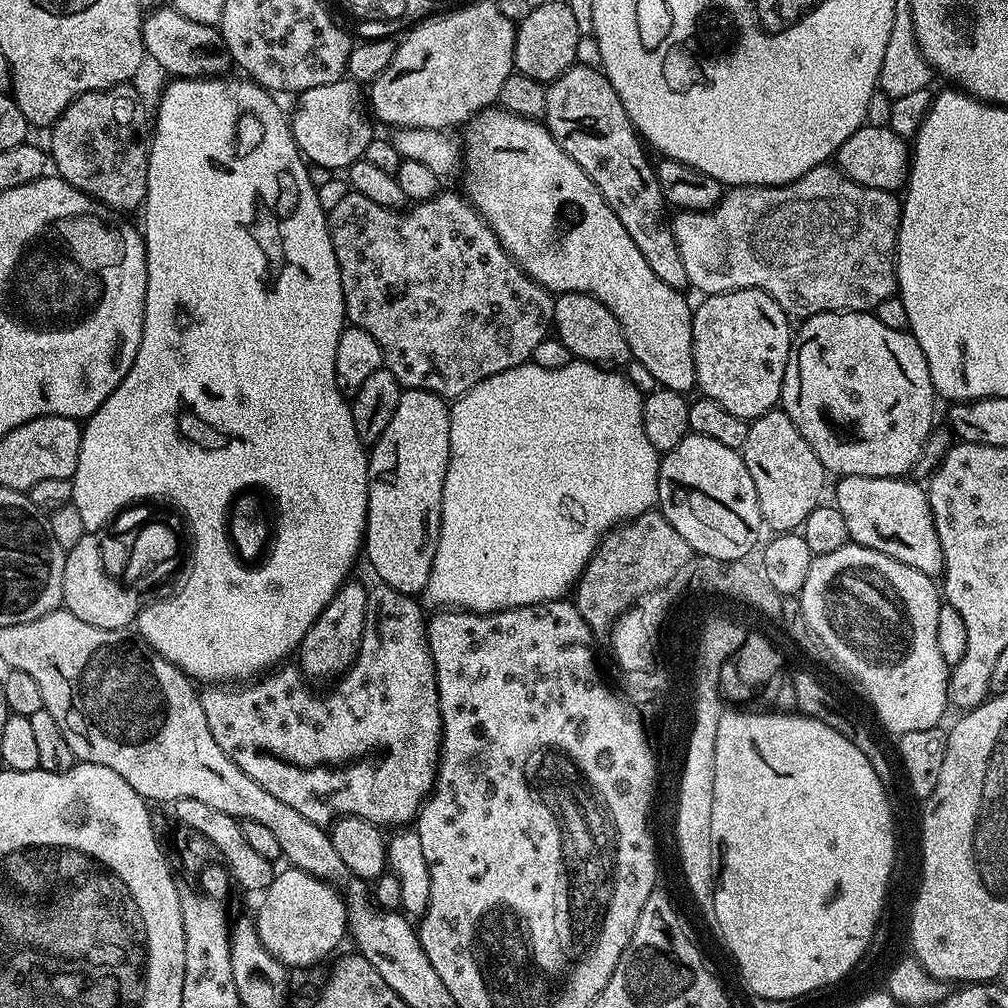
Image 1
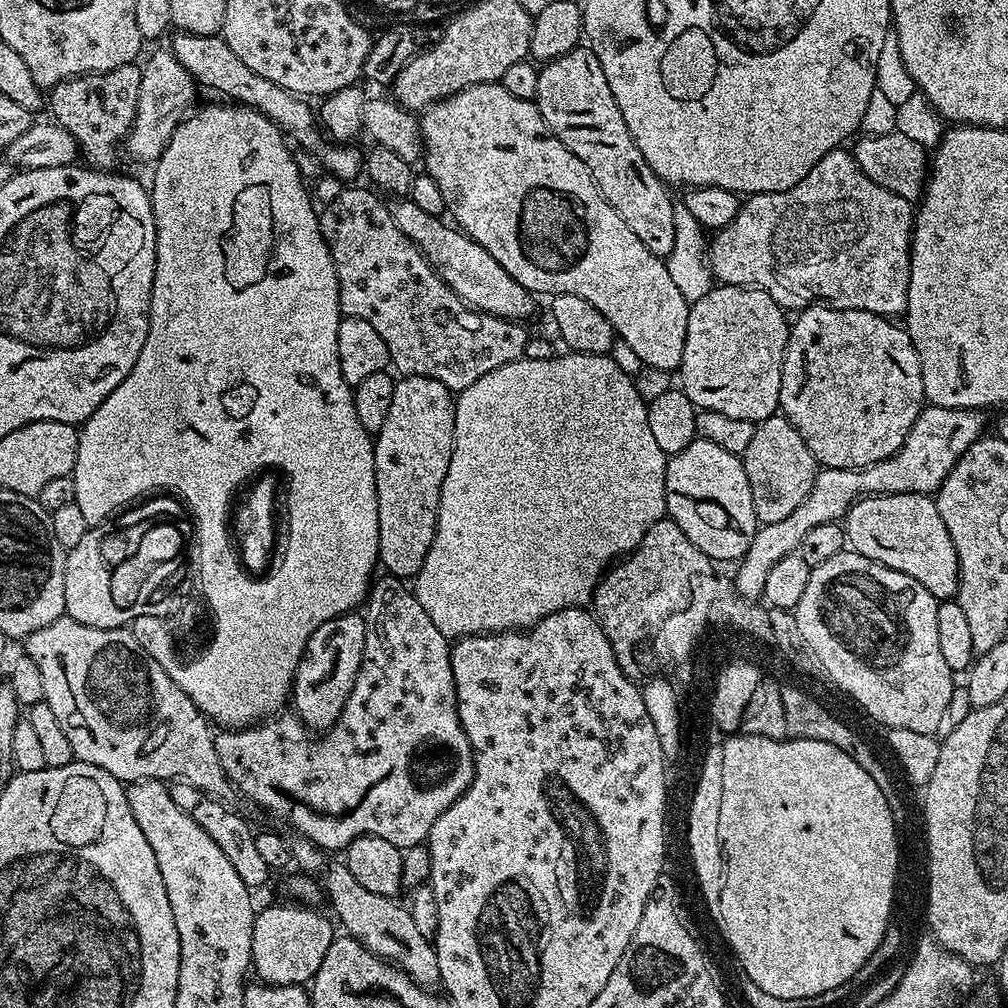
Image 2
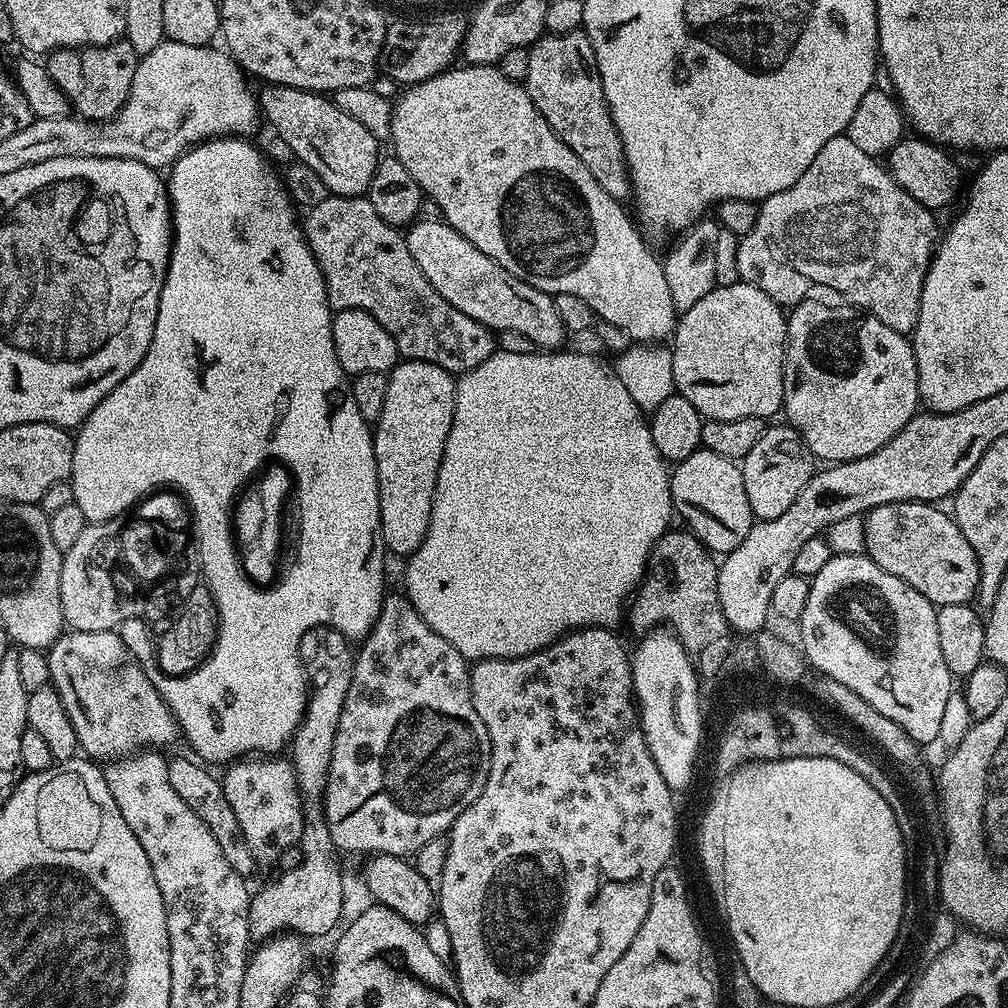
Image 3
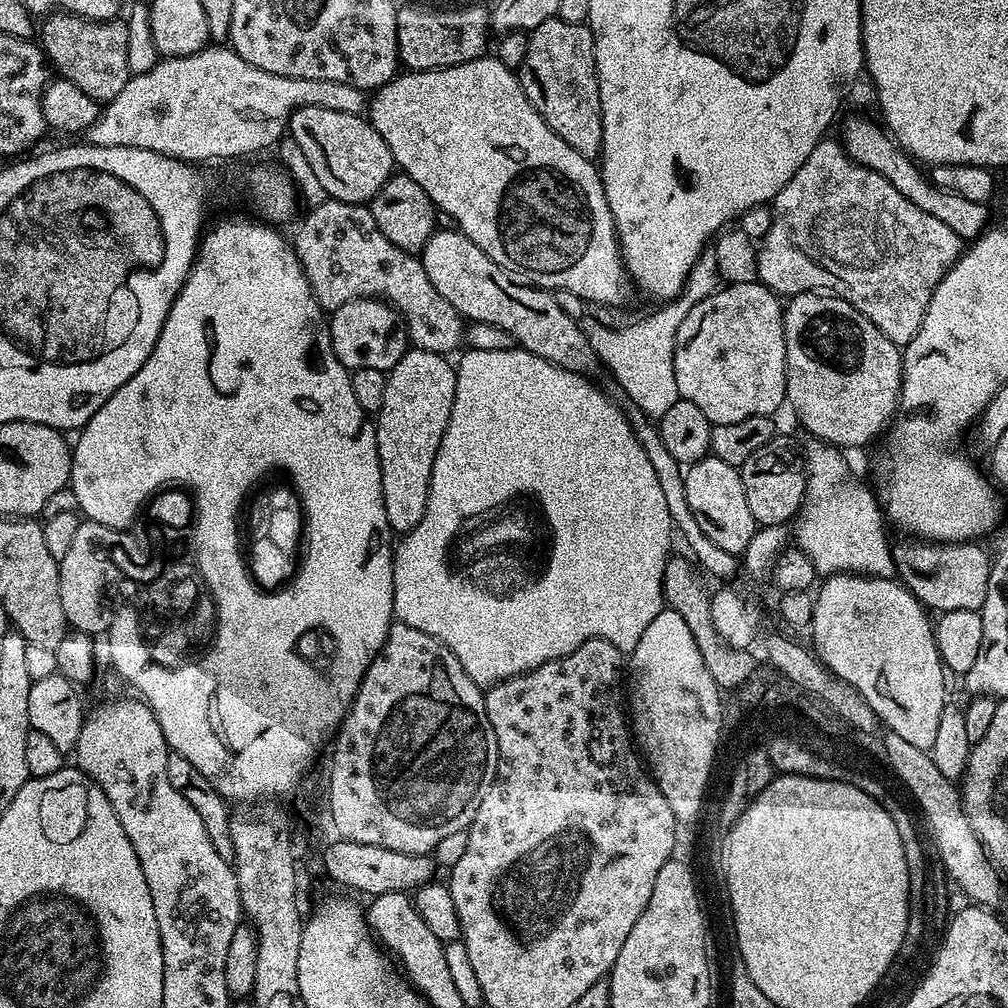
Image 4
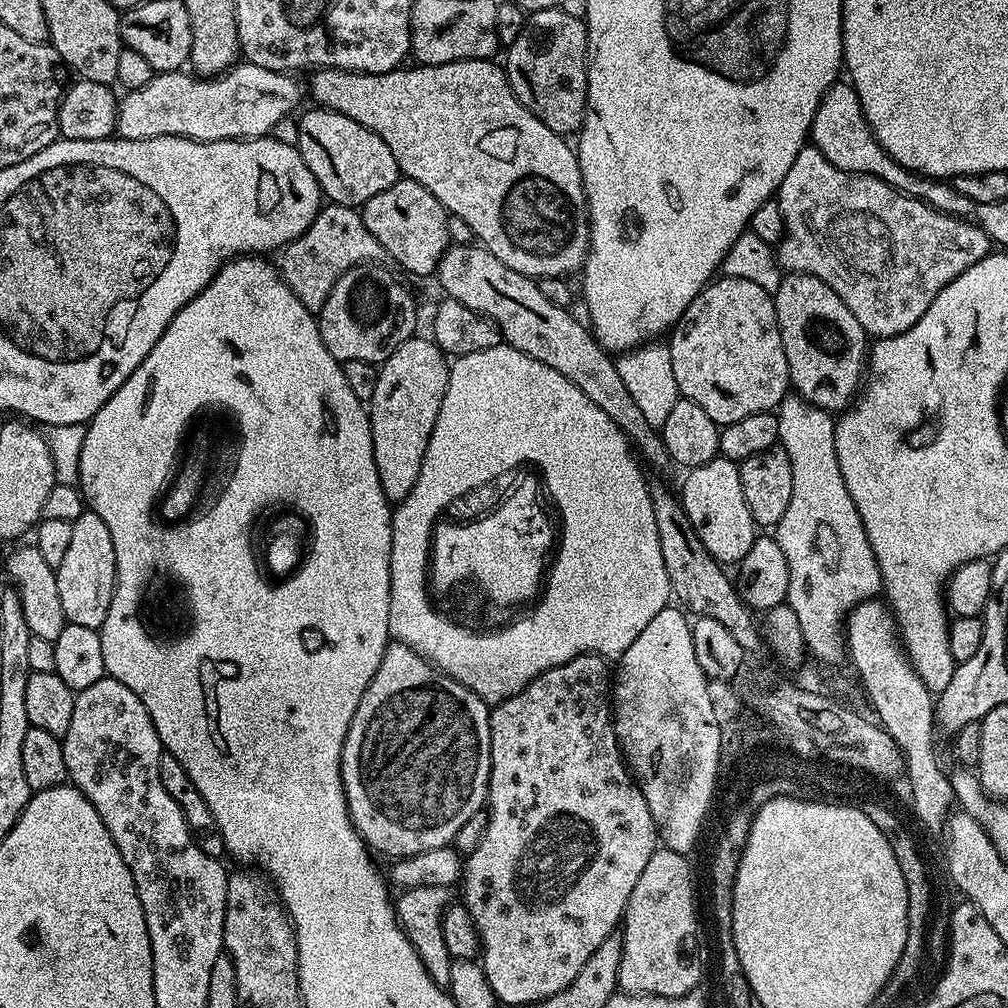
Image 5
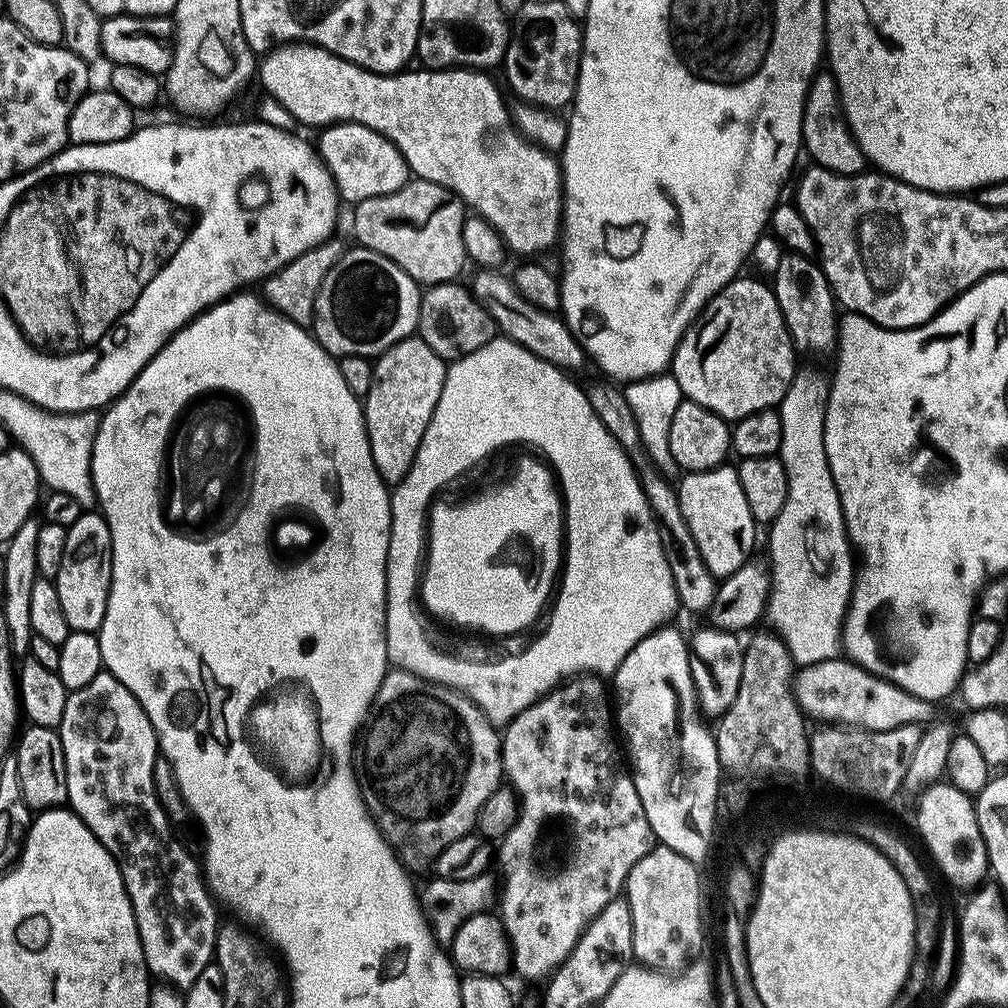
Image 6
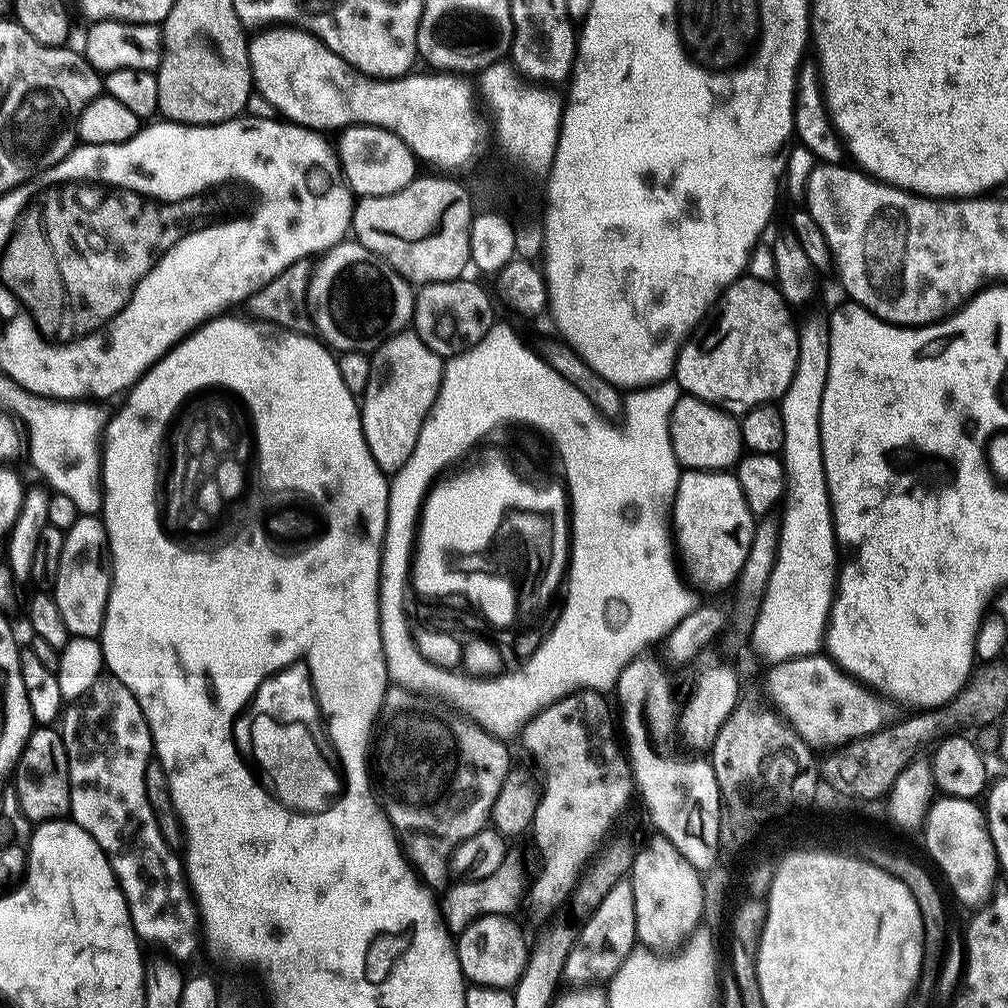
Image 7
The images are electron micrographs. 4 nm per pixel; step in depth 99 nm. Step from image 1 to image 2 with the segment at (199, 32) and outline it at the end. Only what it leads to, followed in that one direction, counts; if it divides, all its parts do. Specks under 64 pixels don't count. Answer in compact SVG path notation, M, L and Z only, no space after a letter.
M177 31L176 37L170 44L170 51L178 62L193 76L199 85L213 88L221 92L221 97L229 101L244 105L245 108L258 110L270 122L279 126L280 131L287 134L293 141L297 140L304 148L316 148L320 144L321 129L318 127L317 117L314 115L314 108L311 108L309 101L298 98L296 93L278 86L278 82L270 82L270 78L262 78L262 74L254 74L250 66L244 65L238 54L226 46L223 35L207 36L206 34L190 34L189 32Z

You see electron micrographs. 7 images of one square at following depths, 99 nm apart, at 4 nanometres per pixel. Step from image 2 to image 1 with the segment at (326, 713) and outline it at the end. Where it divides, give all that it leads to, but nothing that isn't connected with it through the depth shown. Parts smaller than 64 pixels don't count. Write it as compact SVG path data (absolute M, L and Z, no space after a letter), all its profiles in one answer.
M344 583L334 594L334 598L330 598L326 610L318 614L318 618L310 626L306 638L299 646L300 665L298 668L309 681L328 679L331 681L333 678L339 678L356 661L366 622L368 588L365 585L352 583Z

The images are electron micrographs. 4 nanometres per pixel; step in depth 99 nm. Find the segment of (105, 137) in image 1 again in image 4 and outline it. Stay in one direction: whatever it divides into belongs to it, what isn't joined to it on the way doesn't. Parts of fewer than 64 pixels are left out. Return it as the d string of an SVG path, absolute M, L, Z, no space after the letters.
M59 10L45 15L43 20L44 25L38 28L38 40L47 63L53 69L56 67L63 79L74 82L78 90L86 90L86 94L97 102L113 100L122 91L122 86L126 86L130 75L126 62L127 23L120 18L87 20L84 16Z

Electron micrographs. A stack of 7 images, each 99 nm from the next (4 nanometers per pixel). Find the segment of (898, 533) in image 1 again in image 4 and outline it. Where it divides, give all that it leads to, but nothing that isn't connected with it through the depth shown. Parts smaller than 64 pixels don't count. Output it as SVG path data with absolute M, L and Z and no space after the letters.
M904 538L893 545L892 557L899 579L927 609L937 613L950 610L977 612L985 604L992 561L978 545L976 542L949 544Z

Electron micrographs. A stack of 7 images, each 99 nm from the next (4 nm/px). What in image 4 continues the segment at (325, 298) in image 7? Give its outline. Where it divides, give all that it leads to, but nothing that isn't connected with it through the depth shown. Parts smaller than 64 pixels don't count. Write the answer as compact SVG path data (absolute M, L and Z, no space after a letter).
M363 296L357 300L346 302L338 311L331 313L332 349L349 370L369 368L387 373L402 359L410 347L408 330L400 313L386 300Z

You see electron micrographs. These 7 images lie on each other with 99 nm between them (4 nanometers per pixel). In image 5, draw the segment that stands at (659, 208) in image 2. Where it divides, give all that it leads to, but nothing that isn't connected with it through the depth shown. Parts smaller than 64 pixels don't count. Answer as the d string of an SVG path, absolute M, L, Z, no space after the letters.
M559 6L550 10L538 10L524 21L518 42L507 47L508 64L506 71L513 94L526 110L530 110L552 132L561 134L579 133L588 113L588 26L584 20L566 14Z

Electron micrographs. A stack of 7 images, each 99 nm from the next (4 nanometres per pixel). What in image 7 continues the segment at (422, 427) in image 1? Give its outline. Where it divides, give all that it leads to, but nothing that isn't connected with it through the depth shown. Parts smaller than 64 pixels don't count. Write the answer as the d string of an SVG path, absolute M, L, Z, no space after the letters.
M415 331L396 332L371 353L370 382L359 401L360 421L374 454L374 462L386 474L406 466L406 458L414 454L414 442L434 406L440 383L444 377L445 361Z

